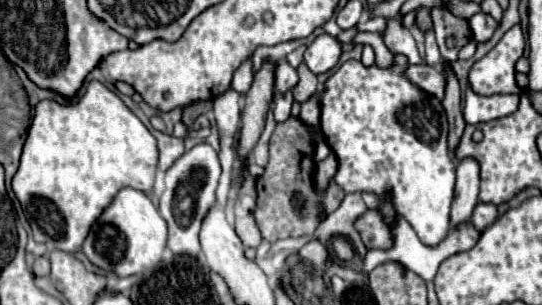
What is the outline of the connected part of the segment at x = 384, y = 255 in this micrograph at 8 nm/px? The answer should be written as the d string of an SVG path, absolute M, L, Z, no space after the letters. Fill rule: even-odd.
M372 249L372 251L368 251L366 257L364 257L364 267L362 267L362 271L364 271L364 273L370 273L376 265L380 265L380 263L384 263L384 261L390 261L390 249L388 249L388 251L376 251L376 249Z

